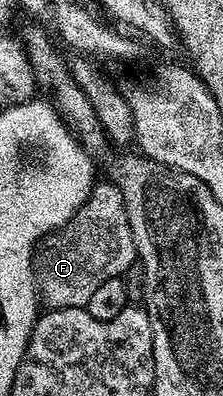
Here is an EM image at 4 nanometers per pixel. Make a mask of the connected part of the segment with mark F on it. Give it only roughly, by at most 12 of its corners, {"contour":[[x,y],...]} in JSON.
{"contour":[[97,182],[34,253],[39,299],[85,307],[137,260],[118,186]]}

